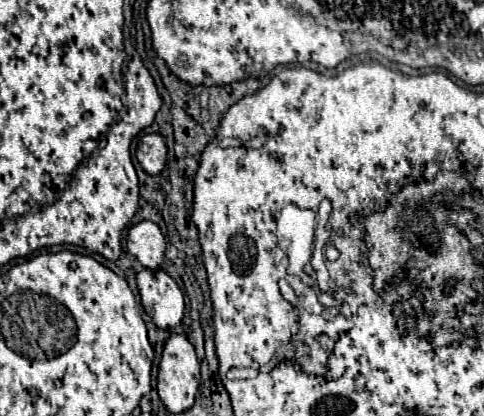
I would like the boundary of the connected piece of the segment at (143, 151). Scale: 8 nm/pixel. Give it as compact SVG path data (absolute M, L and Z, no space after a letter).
M159 133L145 135L137 145L137 161L149 175L159 175L167 161L167 145Z

